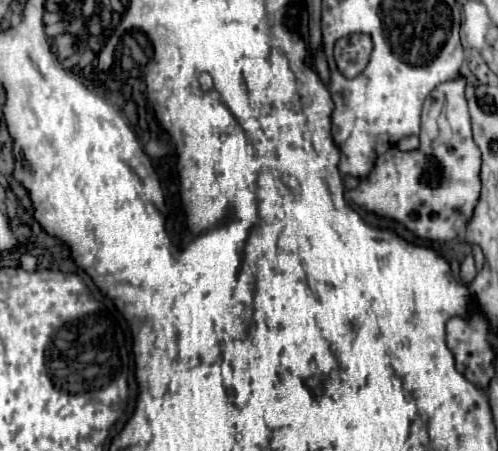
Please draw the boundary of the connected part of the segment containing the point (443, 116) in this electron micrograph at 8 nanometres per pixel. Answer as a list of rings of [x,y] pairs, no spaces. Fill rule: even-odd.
[[[464,76],[436,86],[424,102],[420,146],[414,152],[400,152],[394,146],[378,156],[374,172],[358,188],[348,190],[346,198],[368,212],[400,222],[420,240],[446,242],[464,234],[480,198],[482,166],[482,154],[472,140],[464,86]]]

